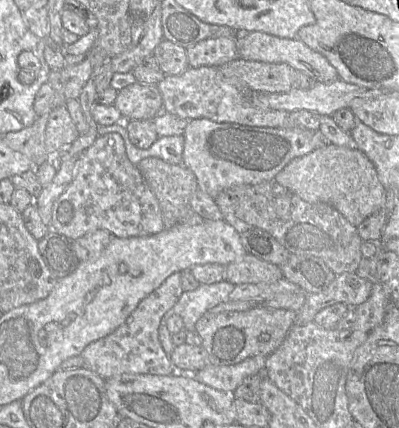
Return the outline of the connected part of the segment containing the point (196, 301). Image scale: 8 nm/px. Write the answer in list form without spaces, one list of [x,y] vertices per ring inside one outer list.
[[[222,280],[221,282],[213,284],[200,284],[200,286],[193,291],[183,292],[175,306],[165,313],[160,324],[166,325],[169,317],[172,315],[178,315],[183,320],[183,330],[186,332],[193,332],[196,322],[204,315],[204,313],[221,303],[229,301],[229,294],[233,291],[234,287],[235,285],[232,283]]]

